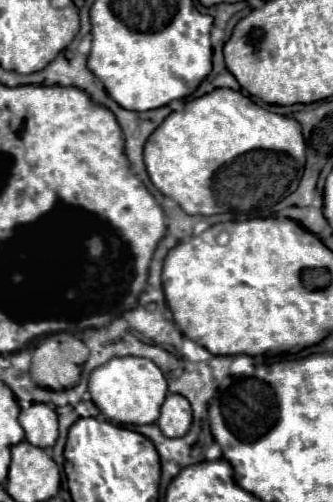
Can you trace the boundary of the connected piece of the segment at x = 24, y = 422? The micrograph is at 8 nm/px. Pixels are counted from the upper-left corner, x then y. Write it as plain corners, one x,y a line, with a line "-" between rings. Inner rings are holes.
33,404
21,410
19,424
25,430
25,440
37,448
51,448
59,436
57,414
47,404

